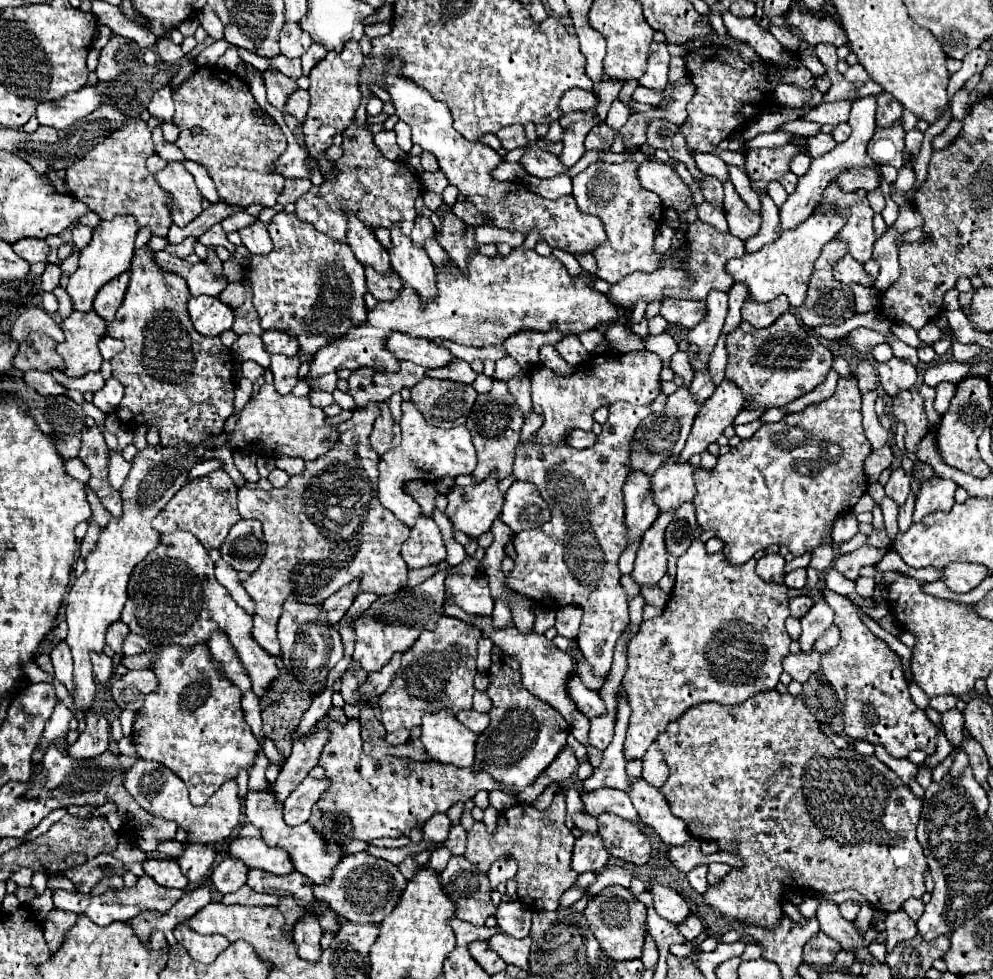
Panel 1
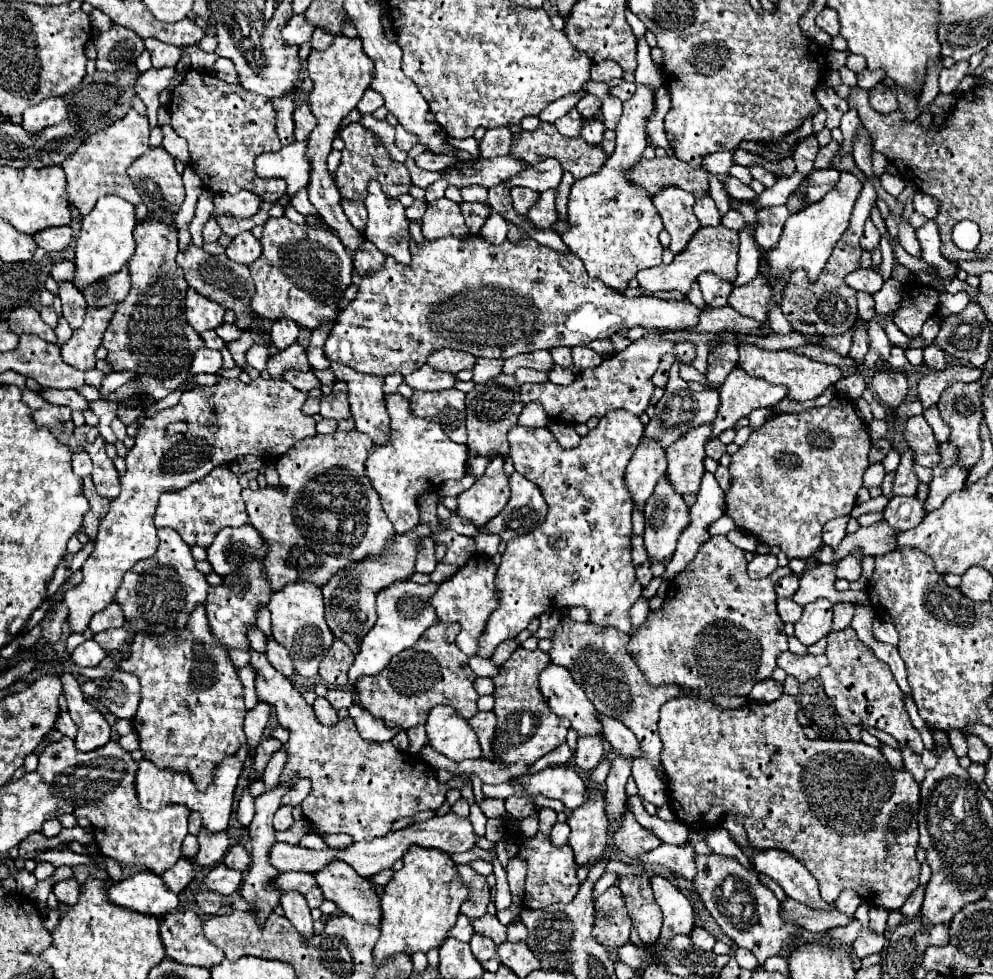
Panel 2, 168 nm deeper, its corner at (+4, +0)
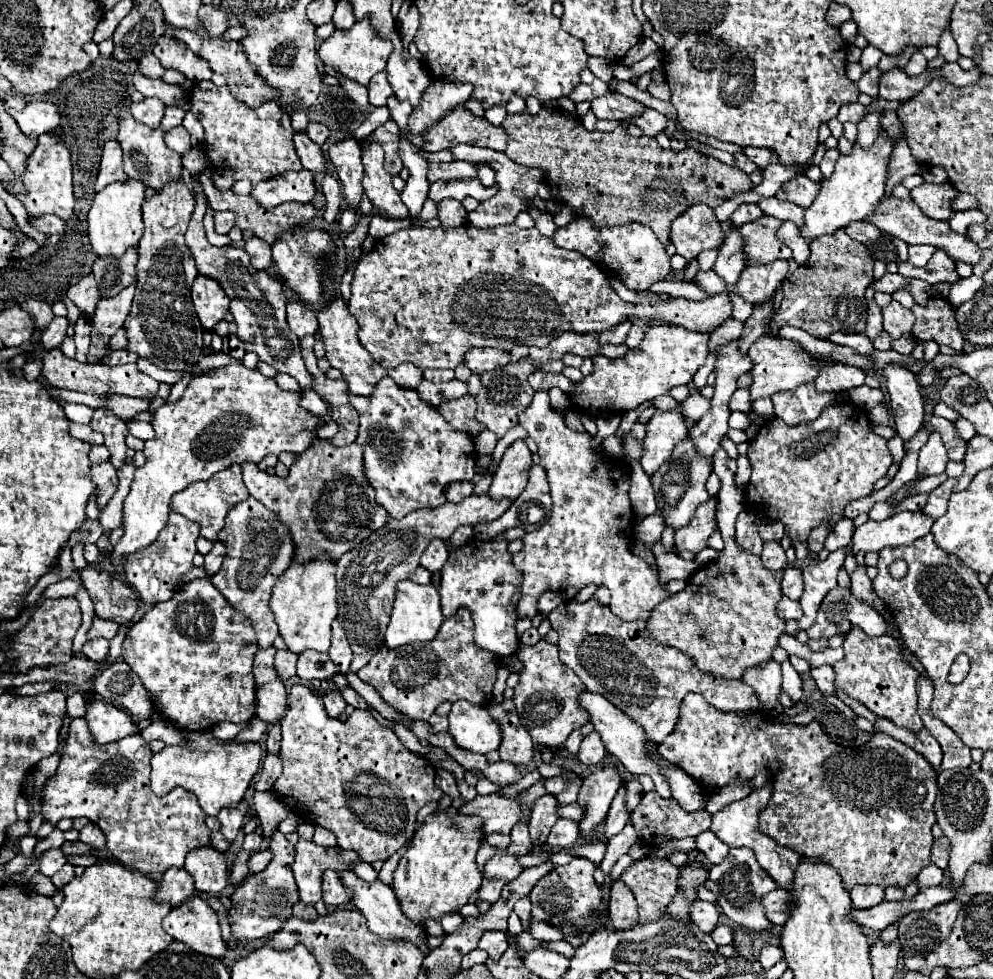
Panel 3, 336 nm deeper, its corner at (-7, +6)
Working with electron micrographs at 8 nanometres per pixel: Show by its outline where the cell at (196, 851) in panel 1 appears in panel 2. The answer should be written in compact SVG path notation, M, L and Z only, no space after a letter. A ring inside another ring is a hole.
M204 826L198 832L198 842L200 842L200 852L196 856L196 864L198 866L214 866L218 862L222 862L230 840L226 832L208 832Z

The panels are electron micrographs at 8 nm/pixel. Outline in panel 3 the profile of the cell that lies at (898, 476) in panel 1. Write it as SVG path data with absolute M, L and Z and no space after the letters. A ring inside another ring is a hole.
M931 432L927 444L919 450L919 474L923 476L937 476L945 472L947 464L947 450L937 432Z

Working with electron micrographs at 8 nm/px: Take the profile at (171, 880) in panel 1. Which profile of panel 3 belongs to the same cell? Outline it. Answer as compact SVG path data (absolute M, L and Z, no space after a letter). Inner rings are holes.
M209 846L191 850L185 858L185 870L193 876L199 892L219 894L227 886L227 860Z

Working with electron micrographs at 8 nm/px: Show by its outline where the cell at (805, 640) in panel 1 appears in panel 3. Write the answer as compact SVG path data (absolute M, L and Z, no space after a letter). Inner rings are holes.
M837 586L821 602L817 620L811 628L807 628L807 634L813 640L831 638L839 632L847 634L851 626L859 626L871 638L887 632L887 624L877 610L859 602L851 590Z

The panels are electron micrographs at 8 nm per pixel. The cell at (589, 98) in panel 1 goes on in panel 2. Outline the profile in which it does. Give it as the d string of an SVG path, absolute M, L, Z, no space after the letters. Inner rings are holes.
M588 94L586 98L582 98L580 102L578 102L578 112L580 112L580 116L582 118L586 118L586 120L592 120L594 116L598 116L600 114L600 110L602 110L602 100L598 98L598 96L592 96L592 94Z

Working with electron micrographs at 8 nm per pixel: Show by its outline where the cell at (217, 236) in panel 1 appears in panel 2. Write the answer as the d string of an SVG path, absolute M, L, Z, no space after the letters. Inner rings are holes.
M210 218L204 226L204 242L216 242L220 238L220 234L222 234L222 230L220 230L216 218Z

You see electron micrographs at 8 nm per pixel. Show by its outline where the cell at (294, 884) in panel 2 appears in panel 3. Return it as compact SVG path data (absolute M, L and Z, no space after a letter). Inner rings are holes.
M327 870L322 876L322 900L325 904L343 906L349 902L349 892L343 890L343 884L335 870Z

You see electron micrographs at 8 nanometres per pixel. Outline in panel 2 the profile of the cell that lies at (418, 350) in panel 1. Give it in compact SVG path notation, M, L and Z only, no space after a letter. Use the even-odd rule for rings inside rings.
M440 350L428 358L428 364L436 370L456 374L460 370L474 370L476 356L472 356L468 352L458 352L458 350Z

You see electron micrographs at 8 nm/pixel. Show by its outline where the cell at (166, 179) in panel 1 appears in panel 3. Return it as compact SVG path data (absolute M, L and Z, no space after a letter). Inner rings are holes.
M125 110L119 114L119 120L121 120L121 126L119 126L117 140L123 148L123 164L131 180L141 180L145 186L153 190L161 190L165 184L181 180L181 172L183 172L181 156L165 144L165 132L161 128L155 128L155 130L147 128L145 124L135 122L133 116Z

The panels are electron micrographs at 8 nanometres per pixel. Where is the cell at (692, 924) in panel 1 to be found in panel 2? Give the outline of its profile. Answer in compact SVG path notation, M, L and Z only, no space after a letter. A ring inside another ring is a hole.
M694 928L692 934L690 934L690 938L702 950L712 950L714 948L714 942L716 942L716 938L708 930L704 930L704 928Z

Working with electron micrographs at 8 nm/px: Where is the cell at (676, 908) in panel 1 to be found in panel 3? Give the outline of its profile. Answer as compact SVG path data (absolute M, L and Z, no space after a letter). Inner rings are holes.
M695 900L691 904L691 922L701 932L711 932L717 926L717 920L719 920L719 912L717 912L715 904L703 902L703 900Z

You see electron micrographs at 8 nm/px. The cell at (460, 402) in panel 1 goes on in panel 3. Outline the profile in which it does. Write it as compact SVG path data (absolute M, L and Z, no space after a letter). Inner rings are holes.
M473 396L453 398L453 400L437 406L437 412L453 428L457 428L461 432L481 432L481 430L485 430L485 426L475 420L475 410L477 410L477 402L475 402Z

